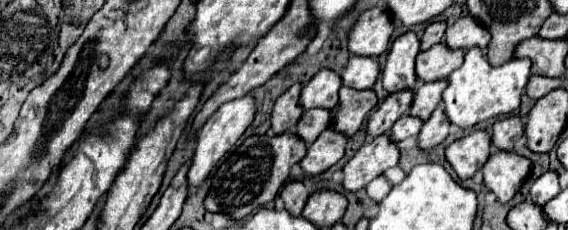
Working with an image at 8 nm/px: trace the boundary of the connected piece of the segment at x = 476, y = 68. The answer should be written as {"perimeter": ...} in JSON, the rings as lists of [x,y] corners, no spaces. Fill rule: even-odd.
{"perimeter":[[[479,46],[467,50],[463,66],[449,76],[449,86],[443,92],[443,104],[449,122],[453,122],[459,128],[469,128],[477,122],[511,114],[521,104],[521,96],[529,82],[529,74],[531,74],[529,58],[511,58],[501,66],[491,66],[485,52]]]}

